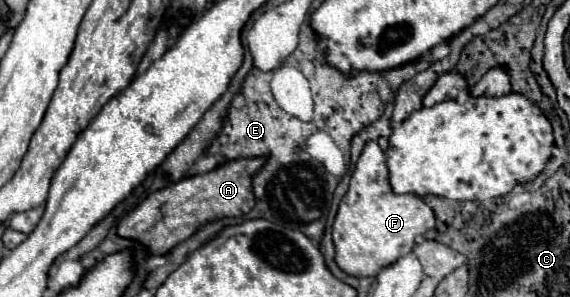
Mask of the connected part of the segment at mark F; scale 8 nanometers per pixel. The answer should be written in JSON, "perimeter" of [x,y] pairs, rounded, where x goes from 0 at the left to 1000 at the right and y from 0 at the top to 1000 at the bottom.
{"perimeter":[[[644,478],[616,593],[612,646],[595,687],[584,754],[591,889],[616,929],[658,929],[668,902],[714,862],[728,801],[763,768],[763,714],[732,653],[693,653],[682,620],[682,566],[661,478]]]}

